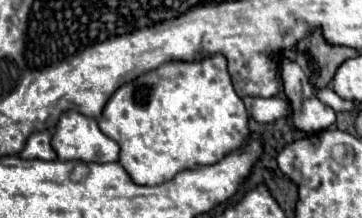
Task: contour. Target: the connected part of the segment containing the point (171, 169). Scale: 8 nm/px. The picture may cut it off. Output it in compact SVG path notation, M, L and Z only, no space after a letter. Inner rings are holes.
M222 54L200 62L168 62L120 86L98 126L120 146L118 164L140 186L156 186L186 168L216 164L238 150L250 134L248 112L232 88Z

